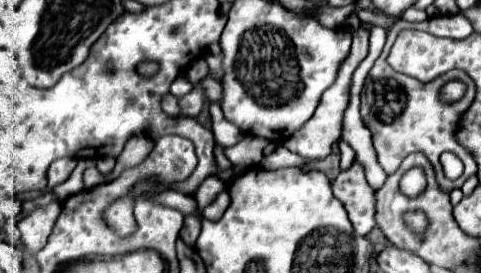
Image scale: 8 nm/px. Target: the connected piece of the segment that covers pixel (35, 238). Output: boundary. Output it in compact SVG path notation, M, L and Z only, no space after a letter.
M61 202L47 204L43 208L33 210L19 222L21 230L21 244L27 246L29 250L37 252L47 244L47 238L53 230L53 224L61 212Z

